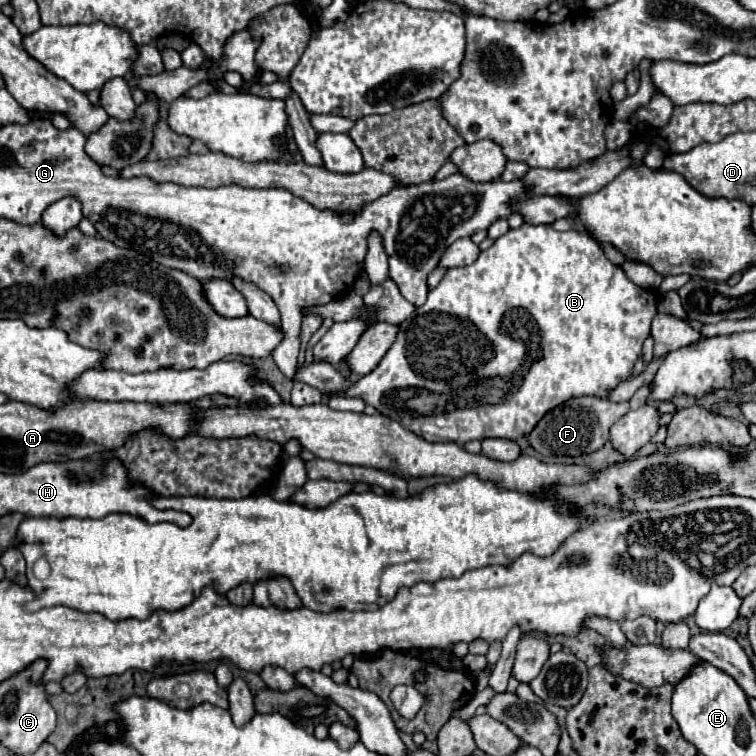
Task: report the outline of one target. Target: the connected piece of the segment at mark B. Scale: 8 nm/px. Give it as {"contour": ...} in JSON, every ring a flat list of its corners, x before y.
{"contour":[[524,223,518,229,510,229,506,235,494,241,494,245,480,253,480,257,468,265,468,267,456,267,450,269,440,285,428,293,428,299,424,305,416,307,414,313,400,323,398,337,394,345,388,349,388,353,382,357,382,361,376,365,374,371,368,375,356,377,356,381,344,389,330,393,334,397,358,397,368,405,374,405,382,415,398,421,402,427,414,431,426,441,454,441,458,445,464,445,472,439,486,439,486,437,502,437,502,439,518,439,530,433,534,425,556,405,562,401,568,401,570,397,582,397,582,395,594,395,594,397,606,397,610,389,614,389,618,383,626,381,632,373,632,367,642,351,644,339,650,335,650,323,656,315,656,295,654,291,642,289,634,285,620,267,614,267,600,245,586,233,578,231,554,231,550,225,532,225]]}

